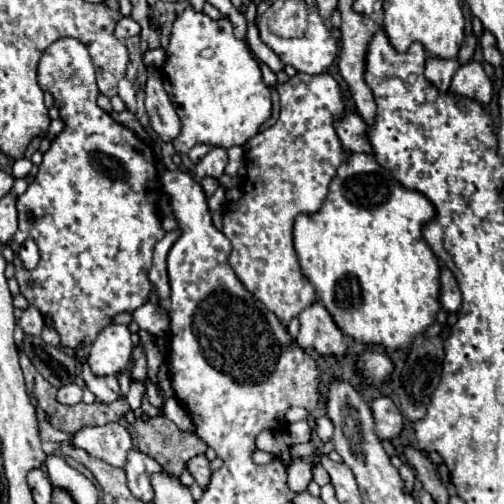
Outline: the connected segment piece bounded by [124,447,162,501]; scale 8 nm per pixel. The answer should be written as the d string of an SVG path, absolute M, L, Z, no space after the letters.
M132 447L128 451L124 471L126 471L128 487L130 487L132 495L136 495L142 501L152 501L154 493L152 493L152 485L150 485L150 475L162 471L160 463L156 463L152 457L140 453L136 447Z

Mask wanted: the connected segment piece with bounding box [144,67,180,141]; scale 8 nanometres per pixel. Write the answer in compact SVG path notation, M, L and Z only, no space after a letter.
M146 67L146 71L148 71L148 79L146 79L144 105L150 117L150 125L160 135L162 141L172 141L180 133L180 119L172 109L168 95L164 93L160 73L154 67Z

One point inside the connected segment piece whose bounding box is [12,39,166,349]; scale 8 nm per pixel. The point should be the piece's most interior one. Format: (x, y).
(93, 265)

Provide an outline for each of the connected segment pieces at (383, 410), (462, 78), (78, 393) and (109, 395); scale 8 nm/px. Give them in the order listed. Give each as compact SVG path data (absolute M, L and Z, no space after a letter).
M380 395L370 403L376 423L376 433L380 441L392 441L402 431L402 415L390 397Z
M472 61L462 65L456 75L452 77L452 85L450 85L450 93L468 97L468 99L476 99L482 105L488 105L492 99L492 81L490 77L484 73L482 65Z
M70 383L70 385L64 385L58 389L58 401L64 403L64 405L76 405L82 401L82 387L78 387L76 383Z
M82 363L82 377L86 381L86 387L96 395L96 401L112 403L118 399L120 387L116 377L96 377L86 363Z

